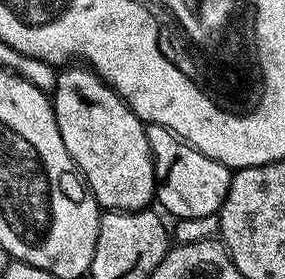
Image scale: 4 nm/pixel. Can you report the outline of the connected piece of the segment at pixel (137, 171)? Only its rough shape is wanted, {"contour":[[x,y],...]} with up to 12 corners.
{"contour":[[95,70],[57,73],[62,144],[105,211],[151,207],[145,123]]}

